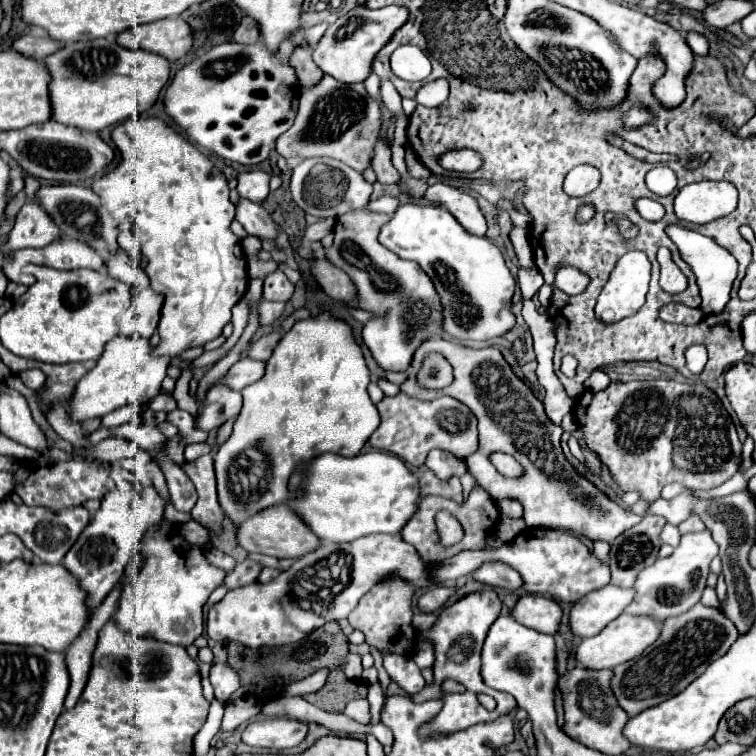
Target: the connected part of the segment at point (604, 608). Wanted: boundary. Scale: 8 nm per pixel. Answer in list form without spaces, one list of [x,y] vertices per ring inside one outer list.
[[[604,586],[600,590],[588,592],[582,600],[578,600],[570,612],[572,632],[580,638],[594,636],[614,618],[618,618],[626,606],[634,600],[634,588],[620,586]]]

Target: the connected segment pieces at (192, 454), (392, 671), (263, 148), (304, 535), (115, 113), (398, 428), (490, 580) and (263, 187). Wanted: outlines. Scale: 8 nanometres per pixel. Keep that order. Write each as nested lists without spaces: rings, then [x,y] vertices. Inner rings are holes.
[[[200,442],[200,444],[188,444],[184,456],[186,456],[186,460],[194,460],[194,458],[198,458],[202,454],[210,454],[210,452],[212,452],[212,446],[206,442]]]
[[[382,654],[383,666],[390,678],[398,684],[406,693],[416,694],[425,686],[425,680],[420,668],[410,656],[398,654]],[[416,676],[416,678],[414,678]]]
[[[226,42],[186,64],[166,88],[166,114],[178,124],[192,144],[230,162],[254,166],[270,156],[276,138],[296,118],[298,86],[292,68],[286,66],[292,42],[284,42],[278,54],[270,54],[264,42],[240,46]]]
[[[288,504],[262,510],[254,518],[248,518],[244,524],[240,524],[236,530],[238,530],[238,540],[242,548],[246,548],[248,552],[268,554],[276,558],[302,558],[304,554],[314,552],[322,544],[320,538],[308,528],[308,524]]]
[[[106,38],[66,44],[52,58],[46,58],[46,66],[52,74],[52,120],[82,126],[88,132],[100,132],[146,112],[170,78],[170,62],[164,56],[124,48]]]
[[[404,392],[396,396],[384,396],[376,404],[382,422],[370,436],[370,444],[378,450],[386,450],[390,454],[400,456],[404,462],[412,466],[422,466],[428,452],[434,448],[444,448],[460,458],[470,456],[478,450],[478,430],[476,430],[476,416],[470,412],[468,406],[454,398],[436,398],[430,402],[408,398]],[[438,418],[456,418],[456,434],[442,428]]]
[[[484,562],[478,570],[470,572],[470,578],[494,588],[508,588],[508,590],[518,590],[522,586],[520,574],[512,570],[504,562]]]
[[[248,170],[248,172],[238,174],[236,190],[238,190],[240,198],[262,204],[264,198],[268,196],[268,182],[270,182],[270,174],[262,172],[262,170]]]

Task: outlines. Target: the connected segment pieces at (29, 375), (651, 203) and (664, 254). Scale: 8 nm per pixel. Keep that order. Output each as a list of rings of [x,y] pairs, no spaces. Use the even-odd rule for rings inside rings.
[[[30,368],[30,370],[24,370],[24,372],[18,372],[18,376],[20,376],[20,380],[24,382],[24,386],[28,386],[28,388],[32,388],[32,390],[42,388],[44,382],[46,382],[44,372],[38,370],[38,368]]]
[[[638,200],[636,202],[636,208],[638,208],[638,212],[644,218],[648,218],[652,222],[656,222],[656,220],[660,220],[664,216],[664,206],[658,204],[656,200]]]
[[[668,248],[658,250],[658,262],[660,262],[660,286],[672,294],[682,292],[686,288],[686,276],[674,264]]]

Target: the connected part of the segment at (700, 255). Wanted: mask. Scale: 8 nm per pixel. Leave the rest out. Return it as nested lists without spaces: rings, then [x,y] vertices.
[[[670,224],[666,228],[666,234],[676,244],[678,252],[680,252],[680,258],[692,268],[692,272],[696,276],[696,284],[698,284],[700,296],[702,296],[700,310],[704,314],[720,314],[730,300],[732,282],[738,276],[738,262],[736,262],[736,258],[726,248],[718,246],[712,238],[708,238],[708,236],[696,232],[696,230],[684,228],[680,224]]]

